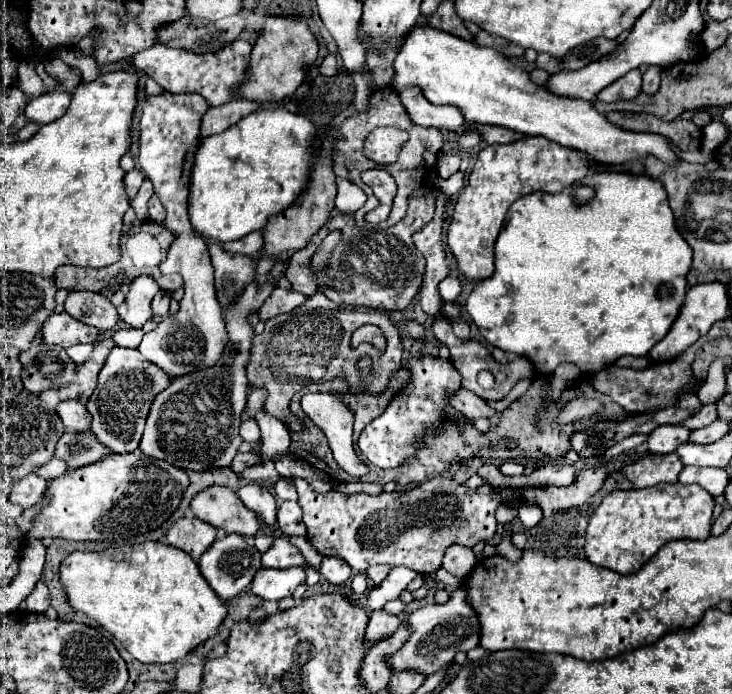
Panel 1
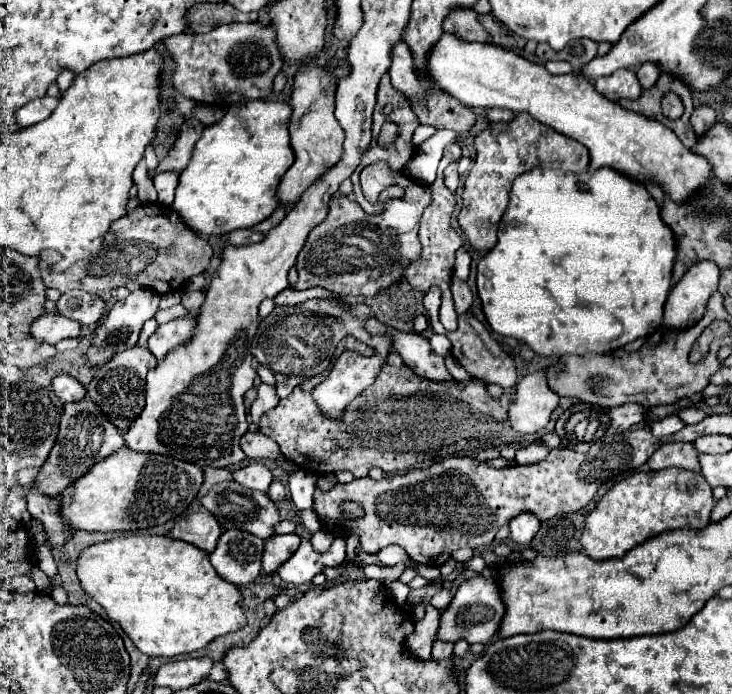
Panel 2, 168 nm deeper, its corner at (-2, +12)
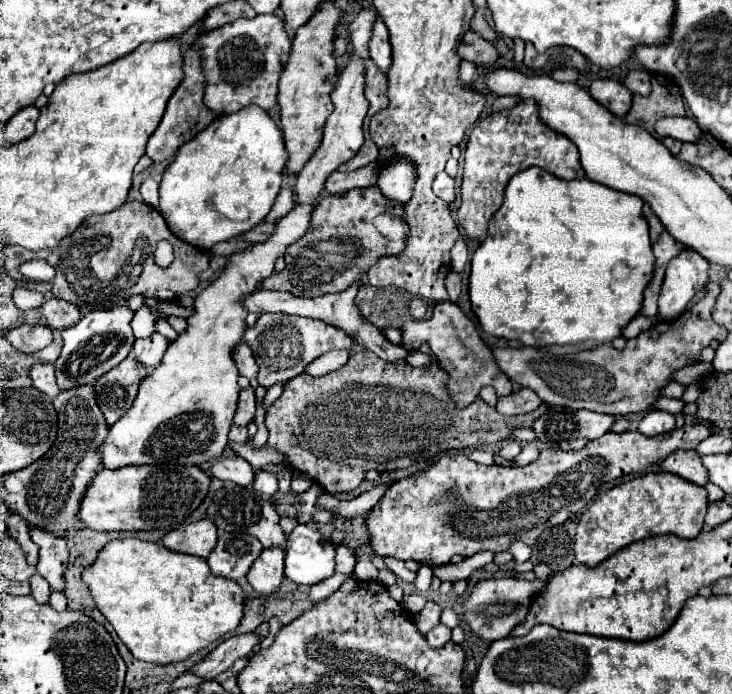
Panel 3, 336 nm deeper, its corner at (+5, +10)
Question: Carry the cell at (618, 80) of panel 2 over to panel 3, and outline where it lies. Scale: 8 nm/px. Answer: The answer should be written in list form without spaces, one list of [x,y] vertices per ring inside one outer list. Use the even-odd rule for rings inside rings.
[[[595,80],[589,88],[589,94],[593,96],[593,100],[597,100],[601,106],[605,106],[619,118],[625,118],[625,114],[629,112],[631,92],[615,80]]]

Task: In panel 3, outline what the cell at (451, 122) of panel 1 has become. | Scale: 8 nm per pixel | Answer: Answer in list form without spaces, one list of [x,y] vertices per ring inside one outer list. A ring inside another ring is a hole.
[[[381,18],[373,24],[373,34],[369,40],[369,58],[379,66],[379,70],[387,72],[391,66],[391,44],[389,44],[389,32]]]

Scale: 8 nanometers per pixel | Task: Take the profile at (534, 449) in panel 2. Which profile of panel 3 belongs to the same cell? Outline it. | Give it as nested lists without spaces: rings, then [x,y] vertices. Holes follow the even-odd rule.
[[[505,440],[505,442],[501,444],[499,450],[497,450],[497,454],[500,454],[501,458],[505,458],[505,460],[513,460],[513,458],[521,452],[521,444],[515,442],[515,440]]]

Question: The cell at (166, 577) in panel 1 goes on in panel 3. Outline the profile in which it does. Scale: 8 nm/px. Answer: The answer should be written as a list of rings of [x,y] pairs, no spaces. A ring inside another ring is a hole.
[[[125,538],[109,542],[97,556],[97,562],[83,572],[83,582],[89,586],[99,612],[115,628],[121,642],[137,660],[153,664],[173,664],[189,658],[211,642],[231,634],[243,618],[245,594],[233,580],[215,576],[203,558],[171,552],[159,544]]]

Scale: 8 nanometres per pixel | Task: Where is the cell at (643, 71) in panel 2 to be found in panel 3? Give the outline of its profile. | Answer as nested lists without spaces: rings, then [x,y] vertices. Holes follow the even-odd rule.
[[[631,70],[623,84],[631,94],[641,94],[641,96],[651,94],[651,74],[647,70]]]

